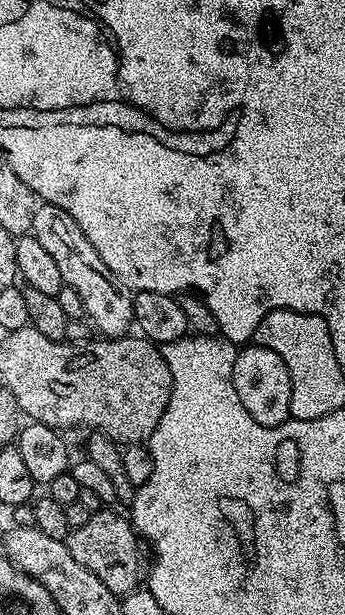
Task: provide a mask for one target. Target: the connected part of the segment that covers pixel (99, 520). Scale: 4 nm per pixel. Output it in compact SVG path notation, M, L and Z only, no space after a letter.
M100 510L85 522L85 526L72 528L67 533L66 545L69 554L77 558L89 574L97 574L105 586L114 596L120 598L128 596L129 593L136 591L141 584L141 572L139 576L139 544L135 525L131 523L126 515L118 516L115 510Z

